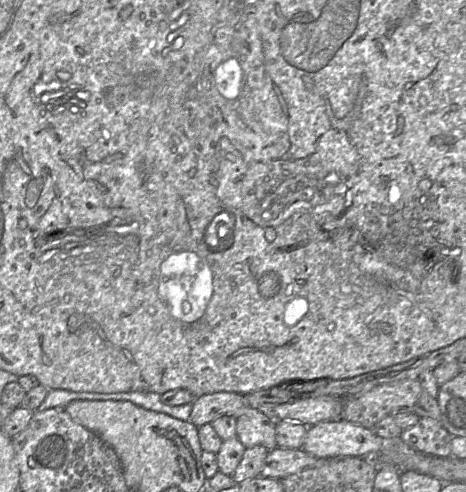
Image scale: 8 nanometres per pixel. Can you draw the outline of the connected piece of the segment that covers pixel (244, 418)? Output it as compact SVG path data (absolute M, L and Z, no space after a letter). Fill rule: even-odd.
M247 408L236 417L236 438L245 448L263 446L268 451L278 447L276 421L268 412L258 408Z

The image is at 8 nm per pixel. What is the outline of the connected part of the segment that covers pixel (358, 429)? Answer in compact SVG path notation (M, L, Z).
M343 419L308 426L302 449L316 458L375 457L382 439L371 429Z

